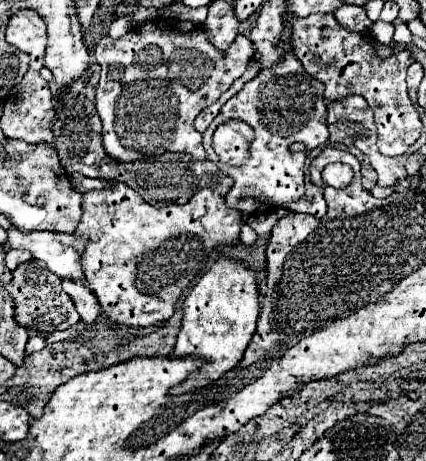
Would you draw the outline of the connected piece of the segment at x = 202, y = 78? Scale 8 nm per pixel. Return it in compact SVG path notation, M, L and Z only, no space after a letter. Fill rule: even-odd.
M176 20L146 22L118 40L102 36L94 56L102 66L96 110L104 124L106 152L120 162L146 158L136 150L152 150L152 156L186 152L206 160L202 134L196 132L194 118L242 76L252 54L252 42L244 36L238 36L234 46L222 52L214 48L200 26ZM180 82L188 82L188 86Z

